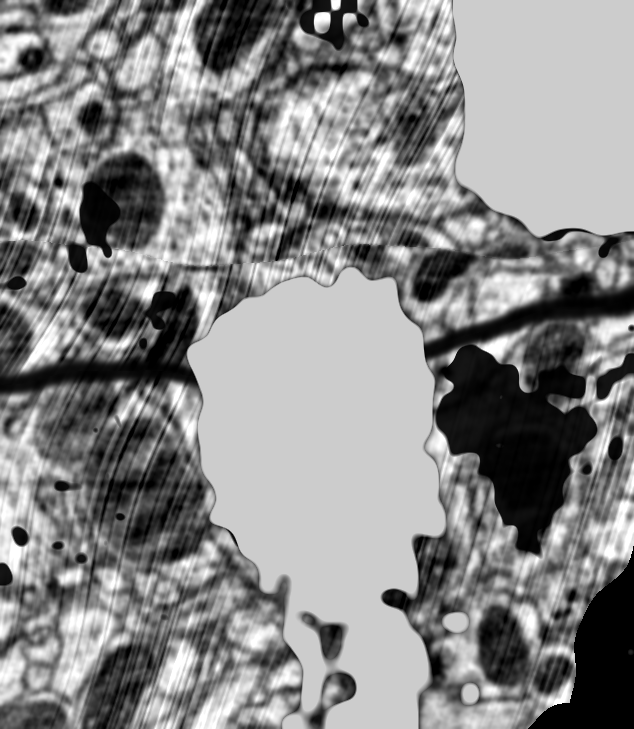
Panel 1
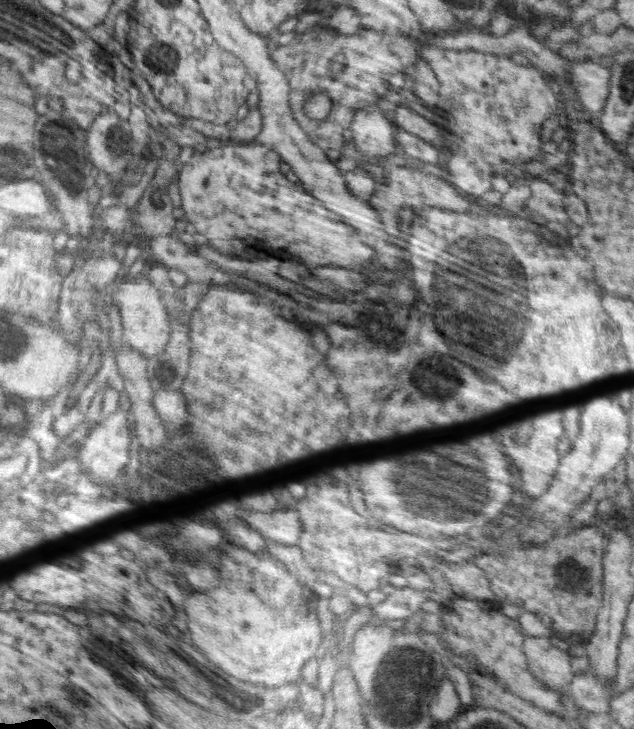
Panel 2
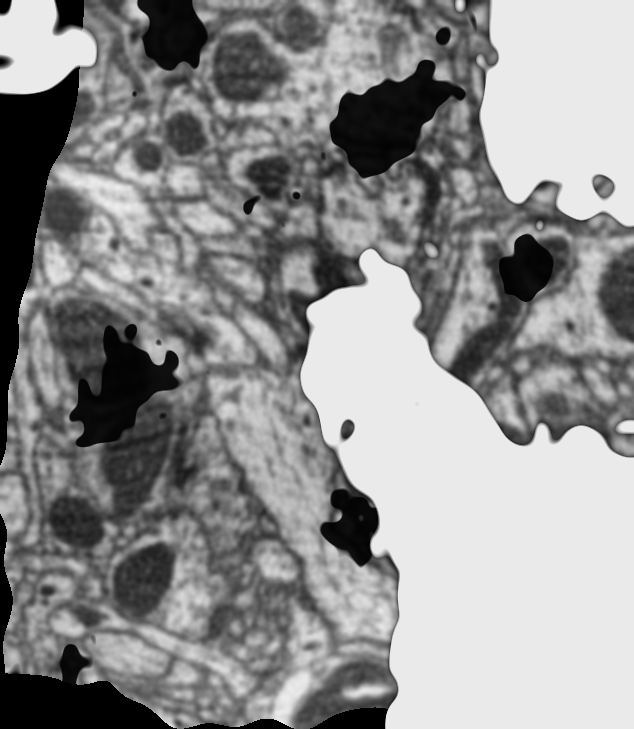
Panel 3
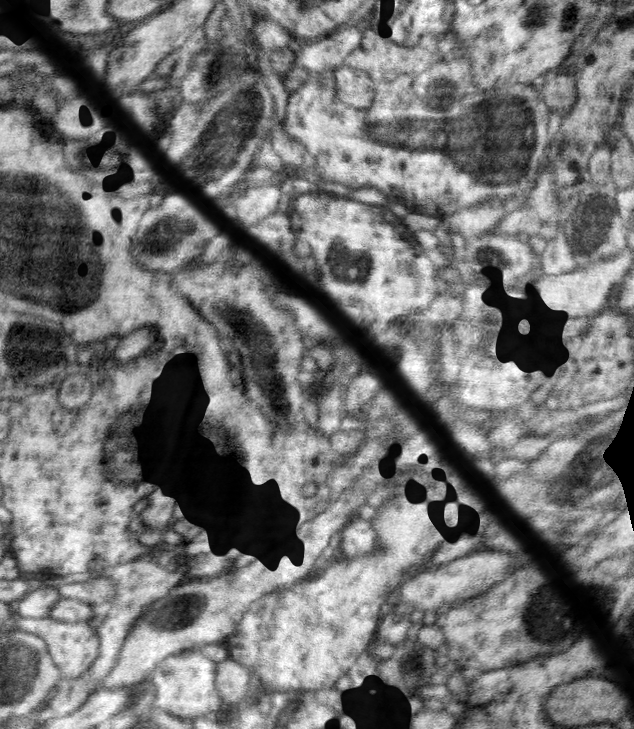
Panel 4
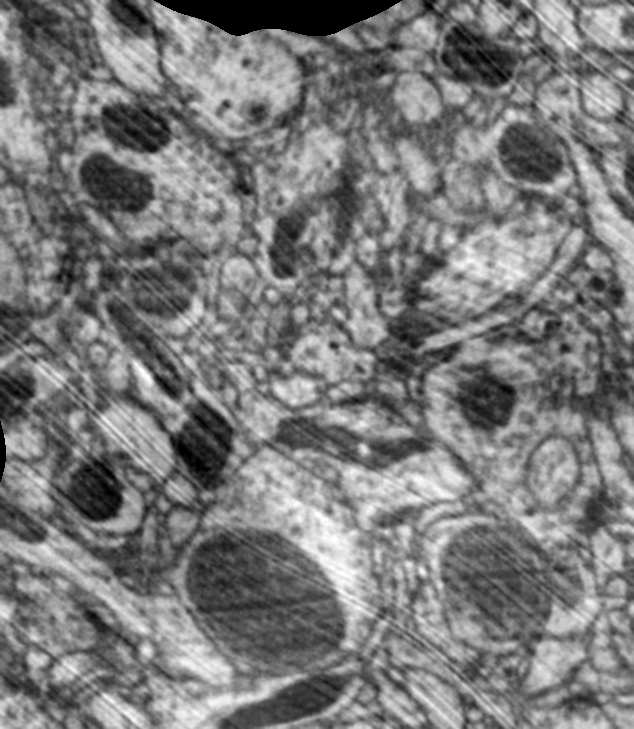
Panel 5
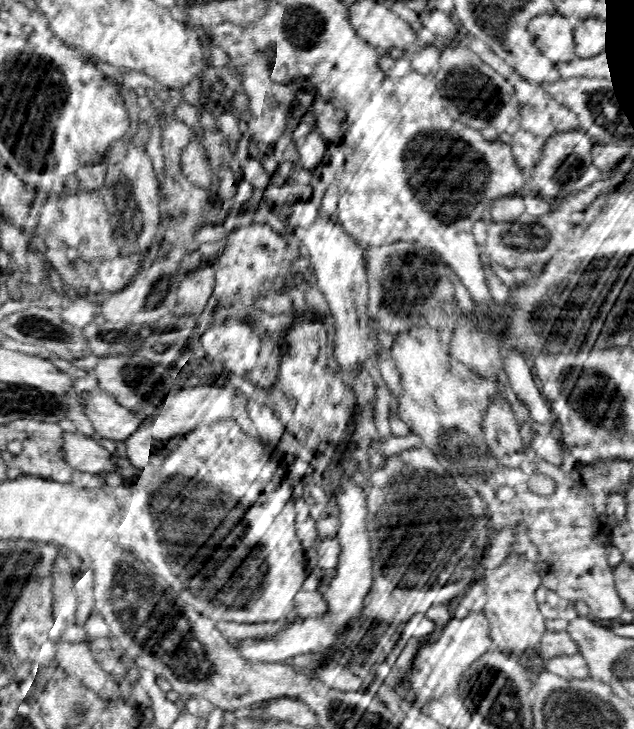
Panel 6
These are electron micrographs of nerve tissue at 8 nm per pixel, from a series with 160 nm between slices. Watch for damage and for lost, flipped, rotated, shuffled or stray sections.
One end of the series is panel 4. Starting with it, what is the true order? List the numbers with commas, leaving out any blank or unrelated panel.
4, 3, 1, 6, 5, 2

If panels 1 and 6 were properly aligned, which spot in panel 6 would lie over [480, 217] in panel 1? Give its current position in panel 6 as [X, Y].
[72, 301]

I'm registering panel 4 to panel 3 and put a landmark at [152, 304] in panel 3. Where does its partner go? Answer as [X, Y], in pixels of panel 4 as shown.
[583, 405]

